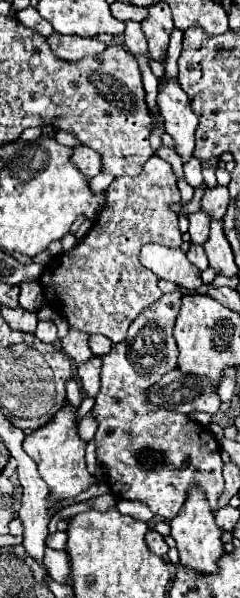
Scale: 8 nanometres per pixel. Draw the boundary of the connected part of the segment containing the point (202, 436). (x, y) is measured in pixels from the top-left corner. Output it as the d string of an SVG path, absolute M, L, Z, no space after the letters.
M178 290L170 294L162 294L162 298L146 308L128 330L126 340L112 344L110 354L102 356L102 378L100 378L100 392L96 396L96 404L92 408L96 420L98 420L98 432L94 436L96 440L96 454L98 460L108 468L106 482L116 498L126 500L142 500L150 506L150 510L156 516L162 516L164 520L172 520L178 516L180 508L184 506L186 492L192 486L200 486L208 494L208 502L212 510L218 508L218 496L224 490L224 478L222 478L222 458L220 458L220 444L210 432L208 426L202 426L194 420L190 420L186 414L178 412L166 412L164 408L154 408L146 400L148 388L152 388L166 372L174 370L178 366L178 348L176 340L172 336L174 322L178 316L182 294Z

